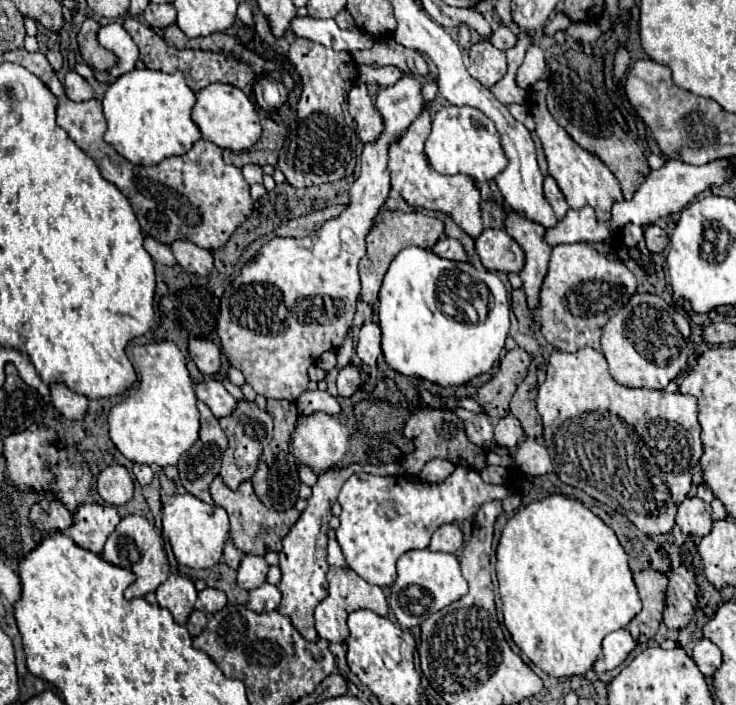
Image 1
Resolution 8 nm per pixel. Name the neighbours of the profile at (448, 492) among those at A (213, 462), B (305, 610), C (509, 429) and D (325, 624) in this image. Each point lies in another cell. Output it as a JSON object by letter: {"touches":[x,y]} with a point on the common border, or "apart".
{"A":"apart","B":{"touches":[366,473]},"C":"apart","D":{"touches":[365,579]}}

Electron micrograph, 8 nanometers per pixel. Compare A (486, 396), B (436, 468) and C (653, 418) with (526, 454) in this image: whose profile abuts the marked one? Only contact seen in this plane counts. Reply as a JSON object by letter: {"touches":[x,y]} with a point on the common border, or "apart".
{"A":"apart","B":"apart","C":{"touches":[548,455]}}

